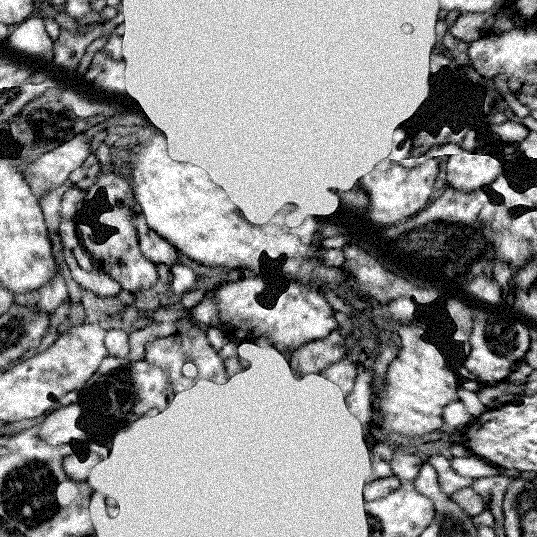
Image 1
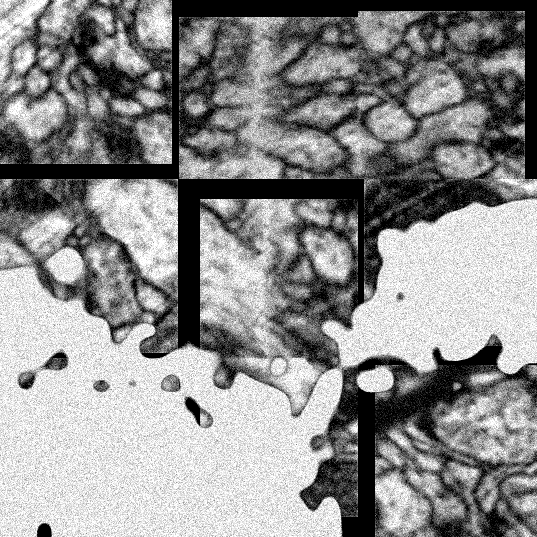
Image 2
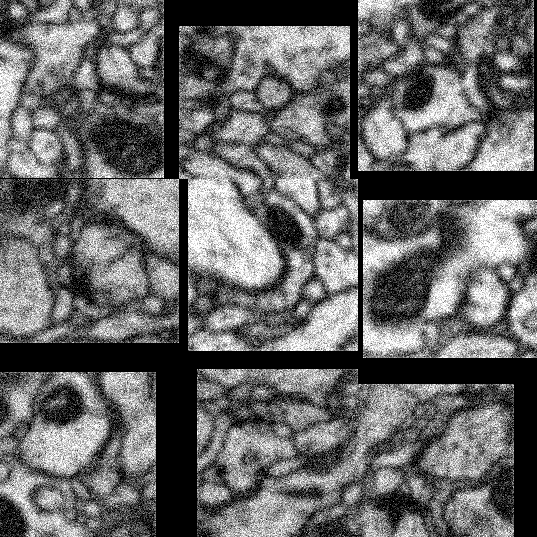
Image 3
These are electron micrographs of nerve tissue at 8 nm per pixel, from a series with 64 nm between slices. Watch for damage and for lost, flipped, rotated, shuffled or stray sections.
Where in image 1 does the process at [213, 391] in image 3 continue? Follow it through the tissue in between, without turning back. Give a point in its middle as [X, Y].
[219, 339]

